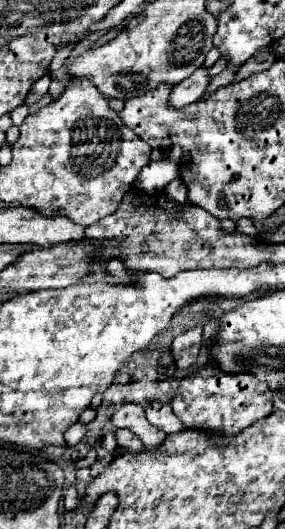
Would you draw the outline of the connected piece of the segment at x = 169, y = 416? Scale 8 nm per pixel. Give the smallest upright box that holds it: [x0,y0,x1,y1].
[145,401,185,433]

